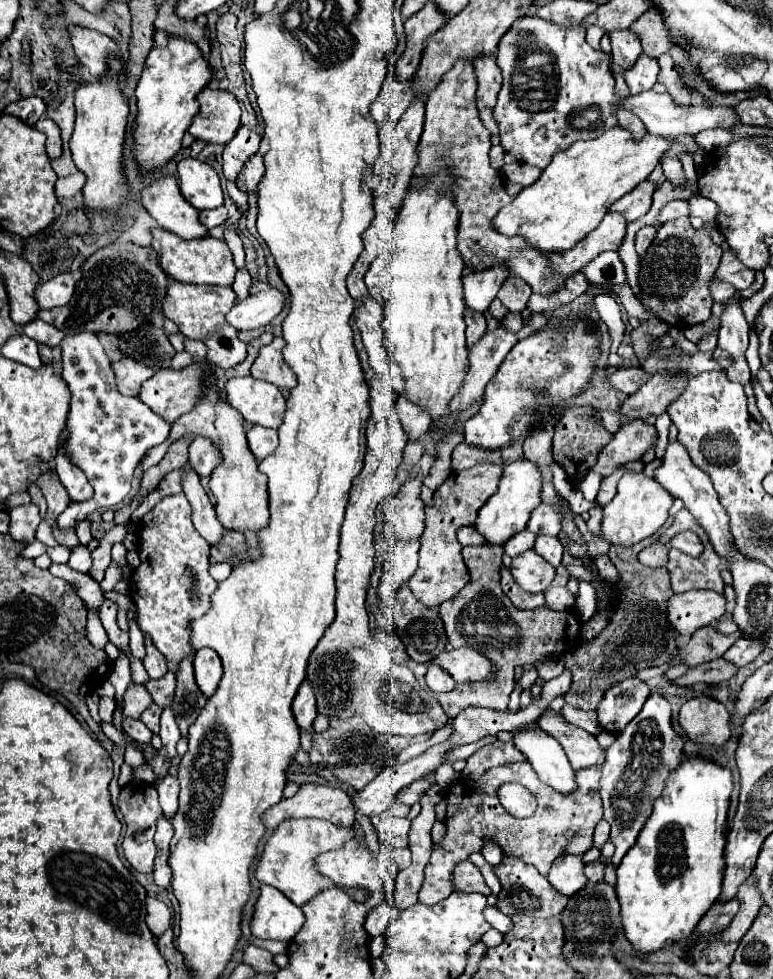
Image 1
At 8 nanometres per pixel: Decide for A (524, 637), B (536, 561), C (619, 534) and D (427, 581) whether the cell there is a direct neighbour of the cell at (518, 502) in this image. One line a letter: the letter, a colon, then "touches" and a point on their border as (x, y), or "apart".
A: touches (493, 545)
B: apart
C: apart
D: touches (490, 496)

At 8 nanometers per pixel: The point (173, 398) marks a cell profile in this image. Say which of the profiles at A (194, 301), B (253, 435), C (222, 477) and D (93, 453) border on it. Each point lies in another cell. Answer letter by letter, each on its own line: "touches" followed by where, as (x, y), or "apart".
A: touches (212, 364)
B: apart
C: touches (195, 405)
D: touches (153, 410)

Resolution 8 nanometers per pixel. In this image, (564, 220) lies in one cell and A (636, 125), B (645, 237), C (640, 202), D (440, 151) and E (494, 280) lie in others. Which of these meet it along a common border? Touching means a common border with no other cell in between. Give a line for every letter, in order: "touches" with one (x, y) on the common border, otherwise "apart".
A: touches (631, 133)
B: apart
C: touches (627, 192)
D: touches (514, 236)
E: apart

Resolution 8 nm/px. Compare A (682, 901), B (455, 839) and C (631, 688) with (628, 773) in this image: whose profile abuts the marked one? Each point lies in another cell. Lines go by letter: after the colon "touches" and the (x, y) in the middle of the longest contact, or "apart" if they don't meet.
A: touches (652, 808)
B: touches (598, 791)
C: touches (637, 714)

